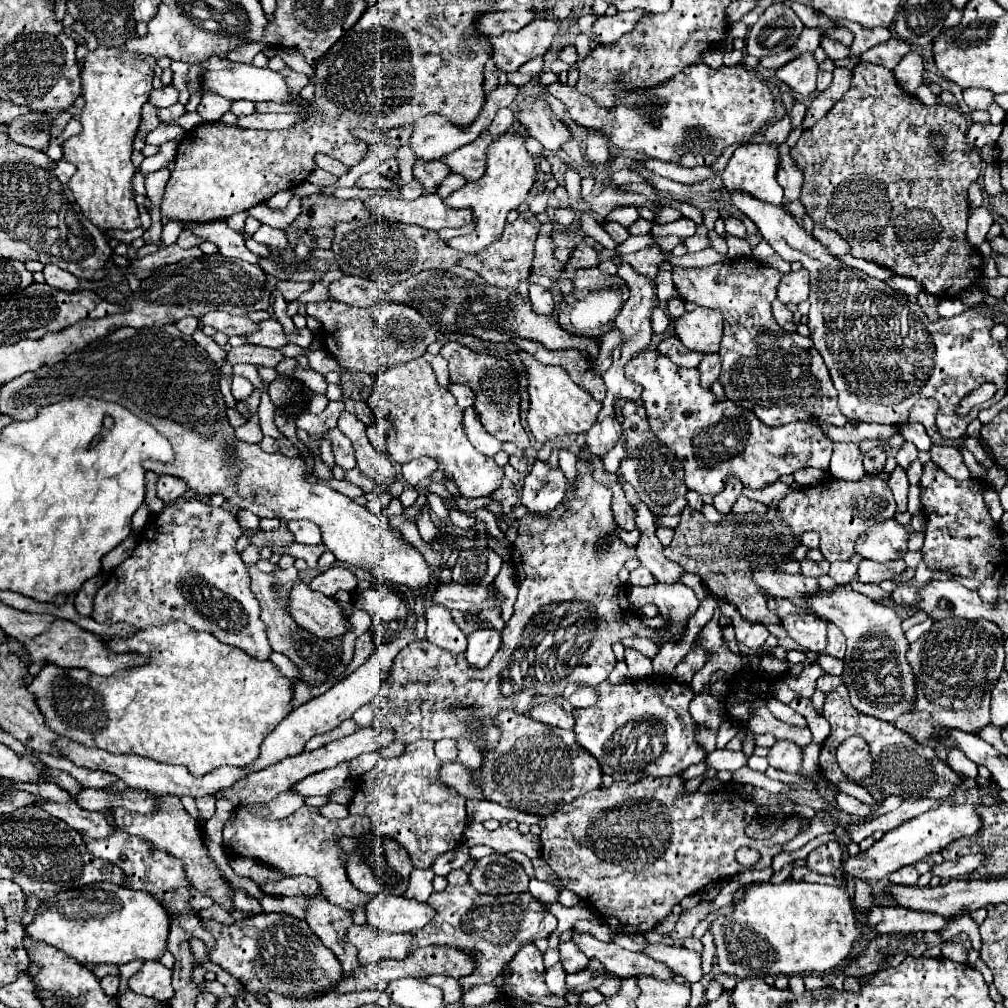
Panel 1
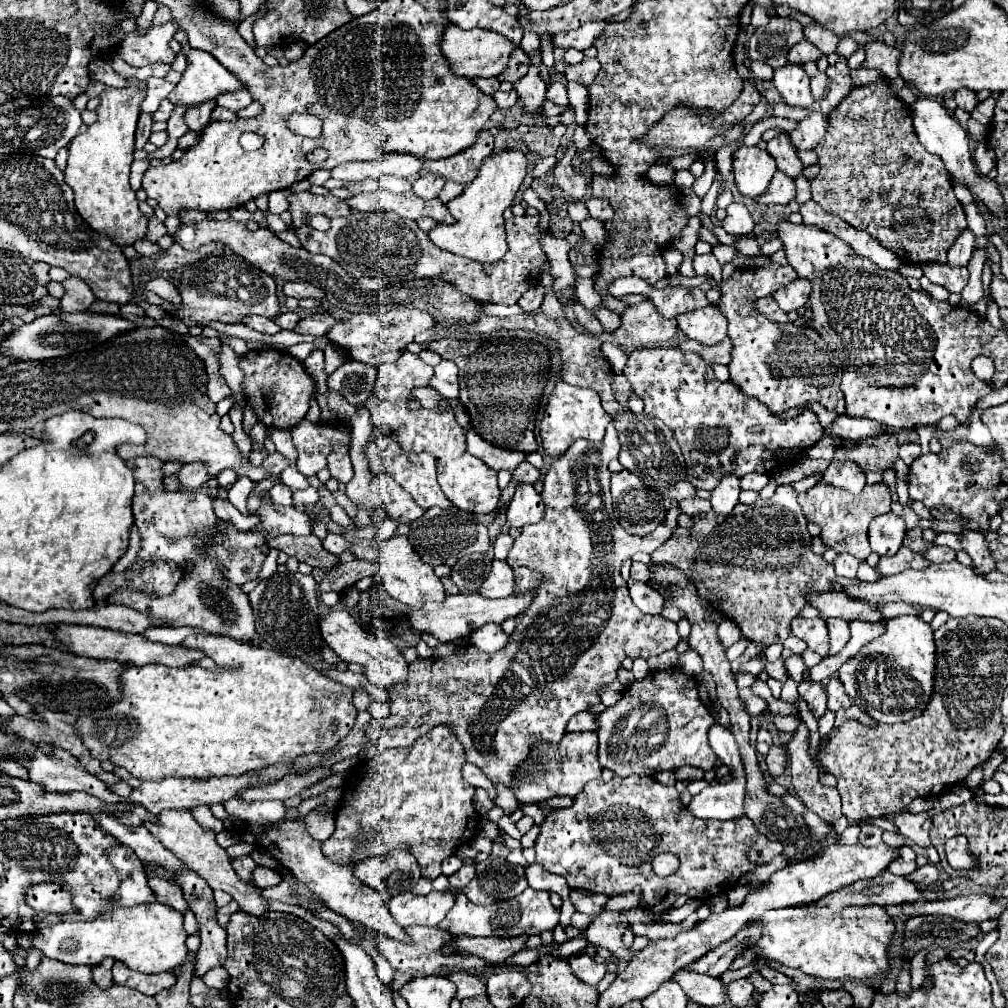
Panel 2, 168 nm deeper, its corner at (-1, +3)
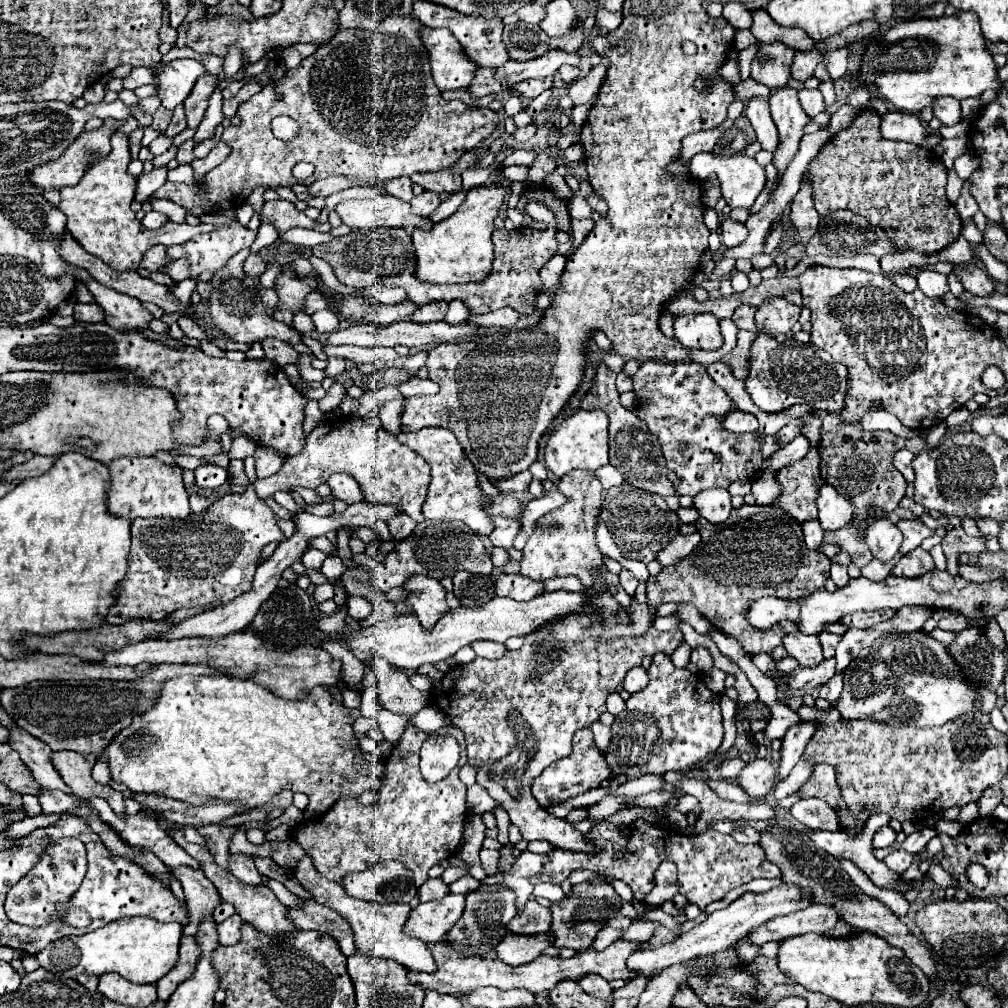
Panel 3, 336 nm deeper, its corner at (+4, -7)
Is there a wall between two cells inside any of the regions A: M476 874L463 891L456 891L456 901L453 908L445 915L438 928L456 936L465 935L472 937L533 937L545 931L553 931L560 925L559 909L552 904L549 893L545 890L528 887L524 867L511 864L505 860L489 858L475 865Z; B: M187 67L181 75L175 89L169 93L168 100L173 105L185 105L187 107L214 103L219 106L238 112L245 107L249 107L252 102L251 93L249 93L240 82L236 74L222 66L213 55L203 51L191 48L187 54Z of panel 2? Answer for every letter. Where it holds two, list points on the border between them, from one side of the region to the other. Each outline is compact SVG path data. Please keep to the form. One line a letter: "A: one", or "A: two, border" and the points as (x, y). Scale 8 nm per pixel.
A: two, border (527, 886), (513, 897), (486, 905), (474, 904), (463, 891)
B: two, border (244, 89), (239, 88), (233, 92), (222, 93), (214, 102)

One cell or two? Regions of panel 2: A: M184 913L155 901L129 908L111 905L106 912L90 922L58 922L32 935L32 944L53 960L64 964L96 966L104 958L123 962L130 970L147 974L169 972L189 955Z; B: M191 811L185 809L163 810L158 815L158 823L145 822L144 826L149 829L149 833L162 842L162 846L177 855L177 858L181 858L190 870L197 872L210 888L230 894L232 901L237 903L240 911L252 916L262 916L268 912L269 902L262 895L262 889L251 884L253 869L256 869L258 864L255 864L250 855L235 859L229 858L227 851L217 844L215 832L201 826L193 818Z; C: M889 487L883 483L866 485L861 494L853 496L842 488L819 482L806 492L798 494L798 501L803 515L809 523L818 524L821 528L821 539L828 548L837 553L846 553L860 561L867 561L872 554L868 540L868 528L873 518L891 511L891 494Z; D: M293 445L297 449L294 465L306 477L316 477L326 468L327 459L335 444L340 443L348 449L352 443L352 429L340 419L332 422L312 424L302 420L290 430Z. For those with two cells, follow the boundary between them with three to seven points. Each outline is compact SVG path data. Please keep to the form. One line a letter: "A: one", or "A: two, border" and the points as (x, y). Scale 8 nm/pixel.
A: one
B: two, border (231, 859), (230, 863), (234, 872), (242, 880), (246, 880), (250, 884)
C: one
D: one

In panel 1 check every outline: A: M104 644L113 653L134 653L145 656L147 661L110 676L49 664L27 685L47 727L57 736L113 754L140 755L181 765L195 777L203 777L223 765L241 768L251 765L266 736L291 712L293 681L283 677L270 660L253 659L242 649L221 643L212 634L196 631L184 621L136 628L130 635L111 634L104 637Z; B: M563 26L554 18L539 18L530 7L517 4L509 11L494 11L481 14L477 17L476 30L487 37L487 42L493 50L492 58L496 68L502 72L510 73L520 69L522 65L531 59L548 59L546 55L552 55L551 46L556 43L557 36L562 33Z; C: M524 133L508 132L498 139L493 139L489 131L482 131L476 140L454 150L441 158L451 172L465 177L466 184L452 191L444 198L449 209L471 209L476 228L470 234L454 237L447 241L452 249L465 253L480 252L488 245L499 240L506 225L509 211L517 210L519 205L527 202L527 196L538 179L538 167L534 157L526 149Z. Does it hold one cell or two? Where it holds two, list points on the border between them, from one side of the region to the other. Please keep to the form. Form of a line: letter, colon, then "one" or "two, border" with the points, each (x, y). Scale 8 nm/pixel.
A: one
B: two, border (537, 17), (515, 31), (504, 31), (499, 35), (489, 35), (487, 37)
C: two, border (493, 139), (486, 151), (486, 164), (482, 175), (478, 179), (466, 182)

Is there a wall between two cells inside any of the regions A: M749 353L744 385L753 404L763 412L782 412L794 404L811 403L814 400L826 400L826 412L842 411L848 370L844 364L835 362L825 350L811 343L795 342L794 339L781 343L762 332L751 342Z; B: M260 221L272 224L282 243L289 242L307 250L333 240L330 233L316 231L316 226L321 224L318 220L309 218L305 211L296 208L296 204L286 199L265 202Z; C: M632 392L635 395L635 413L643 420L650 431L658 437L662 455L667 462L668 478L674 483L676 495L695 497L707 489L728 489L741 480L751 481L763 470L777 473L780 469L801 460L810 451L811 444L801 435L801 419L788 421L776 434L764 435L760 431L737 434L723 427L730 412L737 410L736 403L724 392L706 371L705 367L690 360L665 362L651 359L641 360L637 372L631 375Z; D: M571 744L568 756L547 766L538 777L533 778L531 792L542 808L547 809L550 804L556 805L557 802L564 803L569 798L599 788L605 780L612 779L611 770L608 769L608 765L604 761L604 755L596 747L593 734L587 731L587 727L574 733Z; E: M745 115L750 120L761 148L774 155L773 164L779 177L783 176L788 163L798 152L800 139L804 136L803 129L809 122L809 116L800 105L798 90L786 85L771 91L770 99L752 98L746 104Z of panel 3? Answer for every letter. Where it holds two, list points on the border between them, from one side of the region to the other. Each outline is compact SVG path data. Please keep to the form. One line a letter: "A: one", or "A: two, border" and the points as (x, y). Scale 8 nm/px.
A: one
B: two, border (314, 229), (294, 226), (279, 233)
C: two, border (801, 435), (797, 435), (777, 451), (763, 465), (765, 469)
D: one
E: two, border (769, 99), (770, 115), (776, 126), (779, 140), (778, 148), (774, 155)

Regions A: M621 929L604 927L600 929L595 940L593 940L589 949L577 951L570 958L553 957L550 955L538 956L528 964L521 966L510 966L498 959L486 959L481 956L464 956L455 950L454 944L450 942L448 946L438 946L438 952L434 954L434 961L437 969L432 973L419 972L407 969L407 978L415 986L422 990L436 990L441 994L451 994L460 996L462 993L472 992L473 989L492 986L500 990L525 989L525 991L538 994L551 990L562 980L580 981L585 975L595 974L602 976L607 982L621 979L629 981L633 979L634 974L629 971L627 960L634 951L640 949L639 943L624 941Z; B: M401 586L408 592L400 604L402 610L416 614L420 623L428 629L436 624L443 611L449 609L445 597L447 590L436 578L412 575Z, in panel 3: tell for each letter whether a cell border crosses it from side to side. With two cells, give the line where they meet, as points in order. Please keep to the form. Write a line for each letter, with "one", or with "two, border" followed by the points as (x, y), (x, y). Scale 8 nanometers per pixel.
A: two, border (620, 939), (599, 950), (589, 949)
B: one

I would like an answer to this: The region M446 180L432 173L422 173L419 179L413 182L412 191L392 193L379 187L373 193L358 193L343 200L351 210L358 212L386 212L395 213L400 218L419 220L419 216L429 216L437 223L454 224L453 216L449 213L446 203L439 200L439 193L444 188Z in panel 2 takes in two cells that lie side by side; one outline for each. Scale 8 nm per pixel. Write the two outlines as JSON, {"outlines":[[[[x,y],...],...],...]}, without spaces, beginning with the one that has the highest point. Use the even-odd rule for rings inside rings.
{"outlines":[[[[421,172],[419,179],[412,184],[412,192],[417,194],[419,198],[433,200],[438,198],[439,193],[444,188],[445,184],[446,180],[443,178],[432,173]]],[[[379,187],[373,193],[358,193],[343,200],[351,210],[358,212],[395,213],[400,218],[419,220],[419,216],[429,216],[437,223],[454,224],[446,203],[438,198],[425,200],[414,192],[392,193]]]]}

